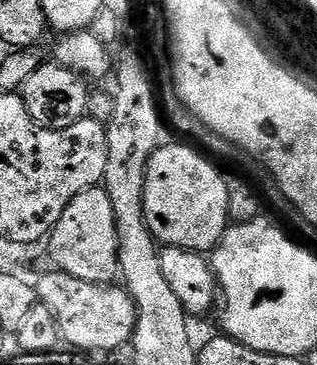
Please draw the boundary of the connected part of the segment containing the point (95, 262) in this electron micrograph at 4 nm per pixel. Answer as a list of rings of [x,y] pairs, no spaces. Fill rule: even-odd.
[[[104,187],[88,188],[71,198],[71,206],[63,210],[63,218],[53,227],[48,244],[57,259],[56,267],[62,272],[92,284],[108,284],[118,279],[116,218]]]

